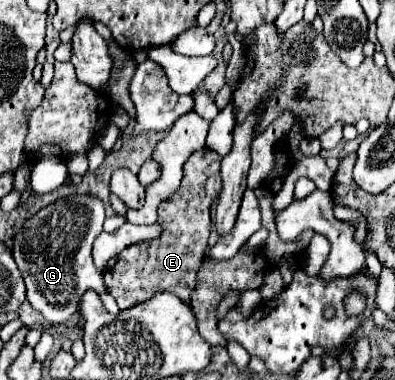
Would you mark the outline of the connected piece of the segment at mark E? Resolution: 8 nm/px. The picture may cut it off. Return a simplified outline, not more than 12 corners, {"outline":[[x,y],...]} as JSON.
{"outline":[[221,156],[185,162],[143,256],[113,258],[121,310],[157,292],[187,304],[221,192]]}

